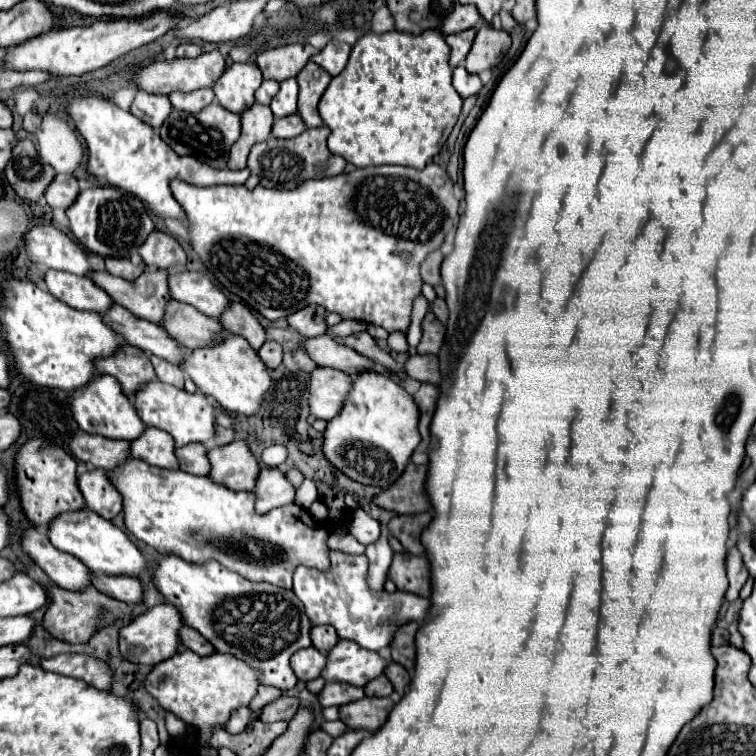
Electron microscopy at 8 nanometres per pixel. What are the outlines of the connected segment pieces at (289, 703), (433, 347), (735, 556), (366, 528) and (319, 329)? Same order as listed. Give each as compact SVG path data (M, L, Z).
M284 695L284 697L268 703L268 705L262 709L260 719L266 721L266 723L272 723L272 721L290 721L290 719L296 715L298 707L300 707L300 699L296 699L296 697L286 697L286 695Z
M426 313L424 323L422 323L422 331L424 331L424 335L418 345L418 353L420 355L438 355L440 347L444 343L446 327L432 313Z
M736 547L728 549L726 571L728 571L728 581L730 581L730 587L726 591L726 599L734 601L734 599L738 599L738 593L740 593L740 589L744 587L744 583L748 579L748 571L746 571L746 567L742 563L742 555L738 553Z
M356 509L352 513L352 519L348 521L348 531L364 545L372 543L378 539L380 535L380 525L376 519L372 519L368 513L364 513L362 509Z
M310 305L310 307L304 307L296 313L292 313L288 317L288 323L304 337L318 337L328 331L326 311L324 311L324 307L316 307L316 305Z

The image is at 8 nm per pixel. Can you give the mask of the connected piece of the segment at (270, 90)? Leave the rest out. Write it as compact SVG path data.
M262 81L262 85L256 91L256 103L270 105L272 97L276 95L276 91L278 91L278 83L276 81Z

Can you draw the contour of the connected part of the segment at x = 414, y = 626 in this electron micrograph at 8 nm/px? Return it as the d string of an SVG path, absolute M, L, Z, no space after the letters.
M414 621L406 623L394 633L394 639L390 643L392 661L406 667L408 673L414 673L414 661L416 661L416 641L414 641L414 637L416 637L416 631L418 631L418 623L414 623Z

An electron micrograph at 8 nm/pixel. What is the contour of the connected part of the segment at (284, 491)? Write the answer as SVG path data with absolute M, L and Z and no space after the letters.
M264 467L254 487L256 511L268 513L270 509L284 507L296 501L296 487L276 467Z

